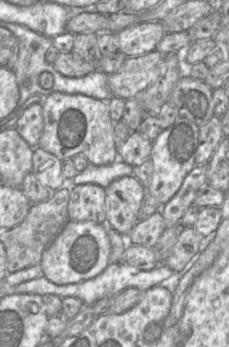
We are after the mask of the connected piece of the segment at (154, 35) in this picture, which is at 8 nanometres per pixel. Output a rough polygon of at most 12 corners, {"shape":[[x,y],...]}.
{"shape":[[161,21],[131,25],[116,33],[118,52],[152,52],[166,35]]}

